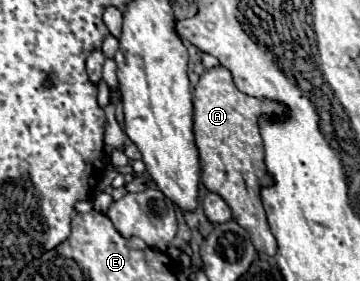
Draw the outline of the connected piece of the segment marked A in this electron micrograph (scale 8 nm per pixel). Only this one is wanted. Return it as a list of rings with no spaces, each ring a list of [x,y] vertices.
[[[224,67],[208,69],[196,89],[194,89],[194,137],[200,155],[202,167],[202,183],[208,191],[218,193],[228,207],[232,209],[232,219],[244,227],[252,239],[256,251],[266,255],[276,255],[276,239],[268,227],[260,191],[262,187],[272,185],[272,177],[268,175],[264,163],[264,145],[260,137],[258,119],[268,115],[272,119],[280,119],[288,115],[284,111],[284,103],[276,103],[272,99],[258,99],[242,93],[234,81],[232,73]]]

